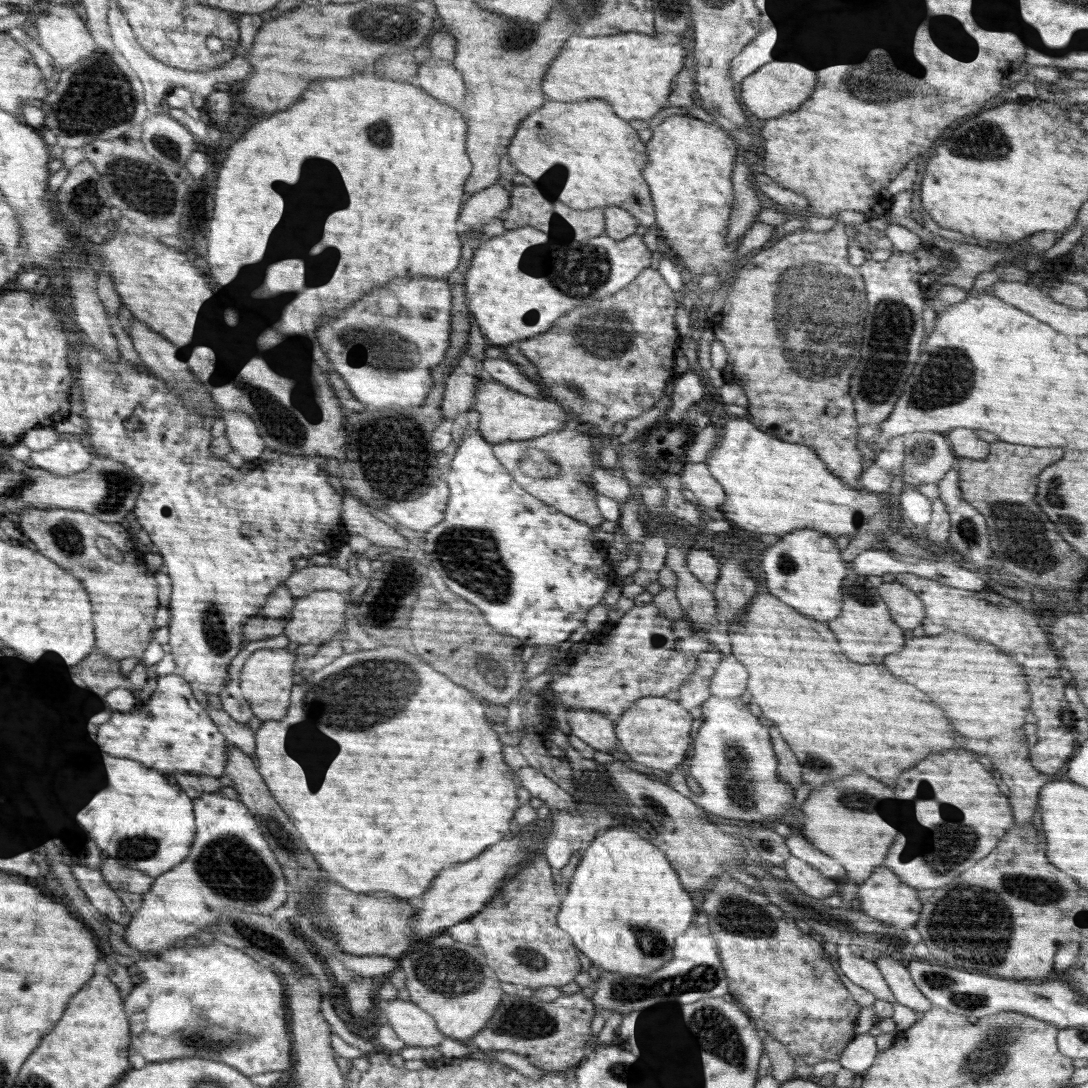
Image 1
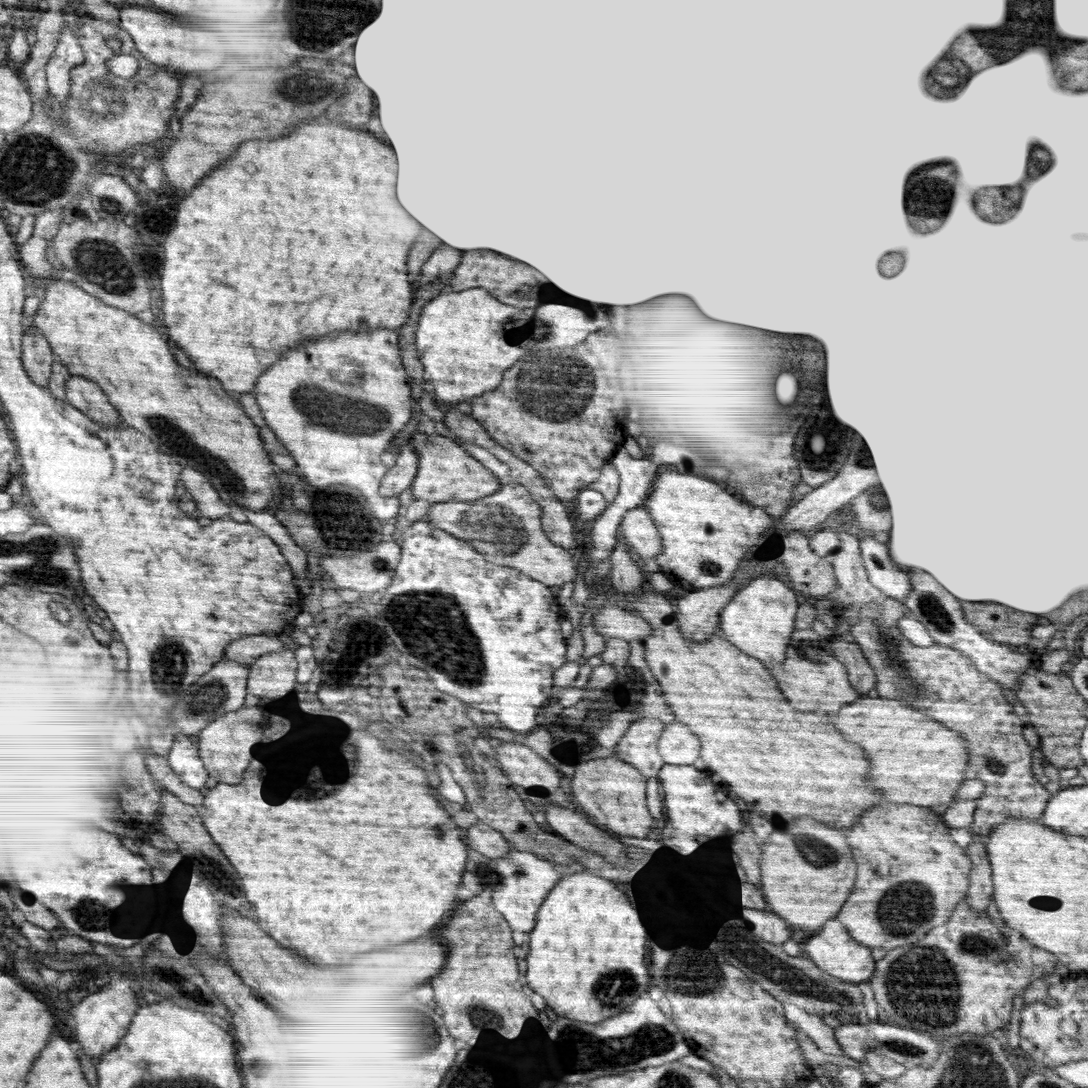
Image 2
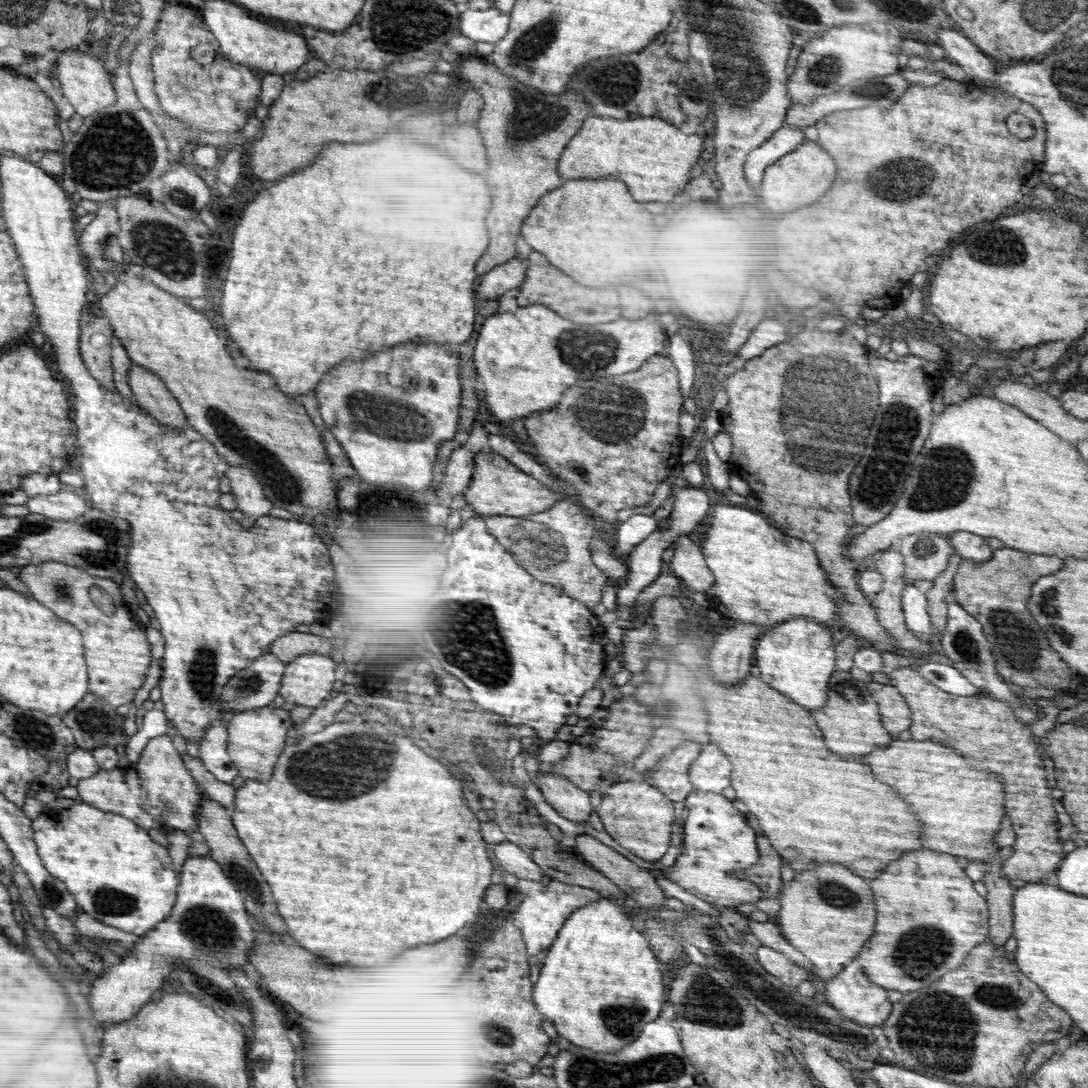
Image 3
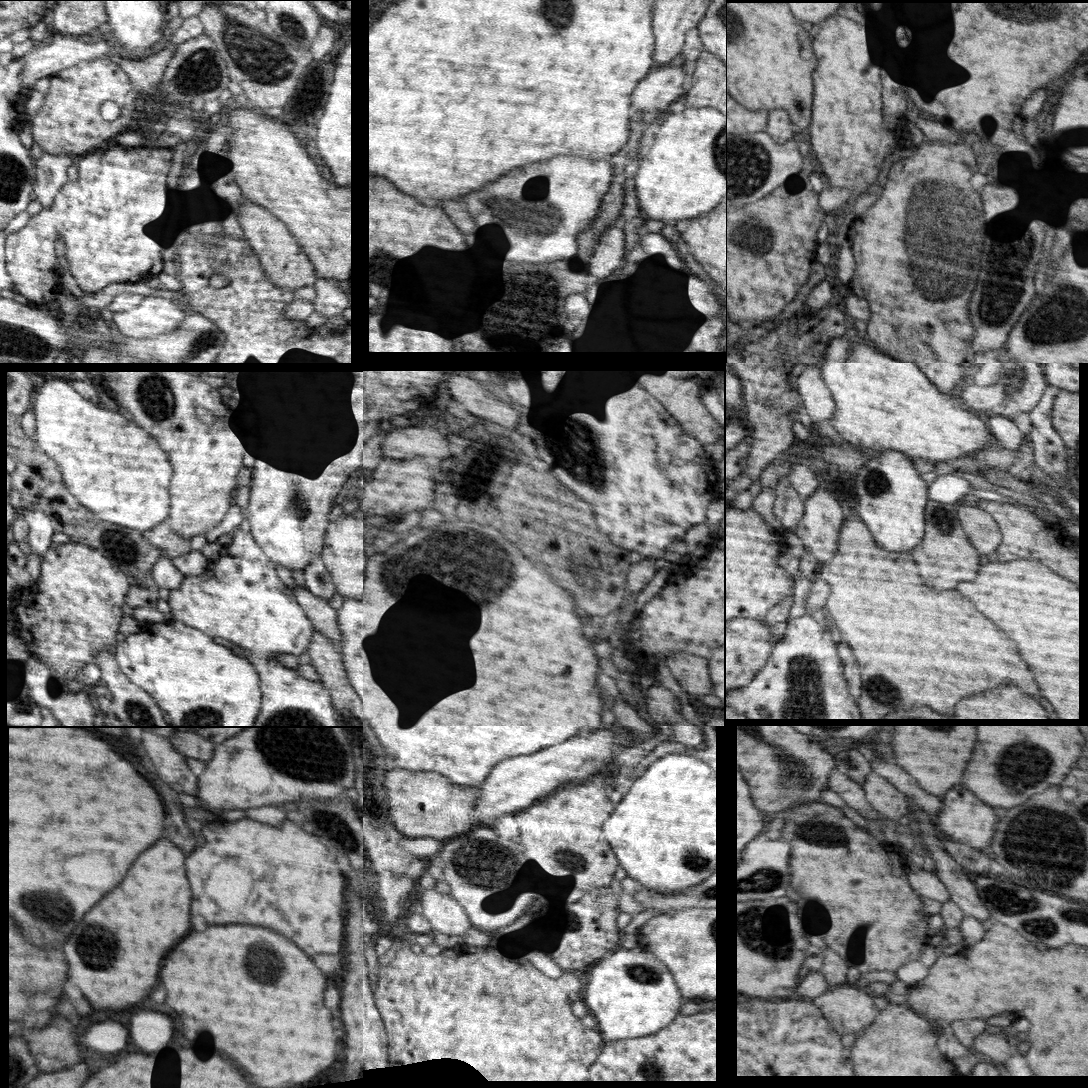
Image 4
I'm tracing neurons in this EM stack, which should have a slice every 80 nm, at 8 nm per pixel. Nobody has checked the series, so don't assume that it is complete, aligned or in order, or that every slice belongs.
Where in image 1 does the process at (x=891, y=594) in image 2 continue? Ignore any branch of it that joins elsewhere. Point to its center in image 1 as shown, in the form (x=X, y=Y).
(x=916, y=509)

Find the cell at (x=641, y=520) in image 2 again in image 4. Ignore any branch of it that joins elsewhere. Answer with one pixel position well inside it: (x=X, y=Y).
(x=817, y=399)

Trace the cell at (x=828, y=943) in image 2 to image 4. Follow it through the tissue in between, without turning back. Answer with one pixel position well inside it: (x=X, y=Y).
(x=965, y=818)

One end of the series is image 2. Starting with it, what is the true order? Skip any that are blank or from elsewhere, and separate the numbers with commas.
2, 3, 1, 4

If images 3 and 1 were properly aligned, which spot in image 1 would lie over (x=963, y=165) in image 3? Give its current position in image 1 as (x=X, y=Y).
(x=939, y=61)

